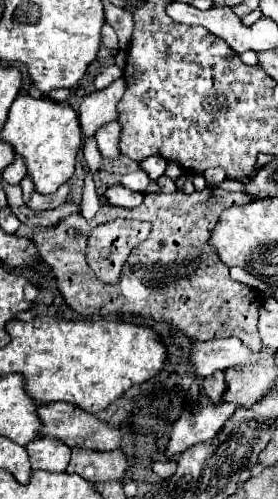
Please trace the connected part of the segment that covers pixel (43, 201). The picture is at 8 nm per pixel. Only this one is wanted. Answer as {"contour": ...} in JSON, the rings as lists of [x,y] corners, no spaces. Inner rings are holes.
{"contour":[[[26,175],[22,179],[22,191],[24,191],[24,203],[34,209],[34,211],[44,211],[44,209],[54,209],[60,203],[64,203],[68,199],[68,185],[62,185],[54,195],[38,195],[38,191],[34,191],[34,183],[30,181],[30,175]]]}

